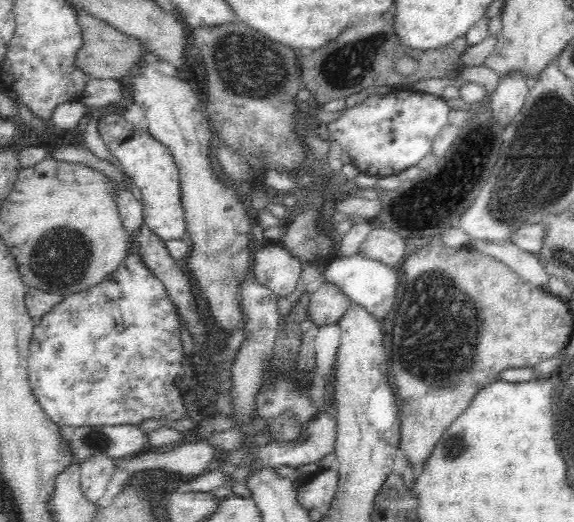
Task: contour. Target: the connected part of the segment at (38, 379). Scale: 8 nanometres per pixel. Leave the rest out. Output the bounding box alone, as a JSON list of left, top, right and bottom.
[27,255,186,427]

